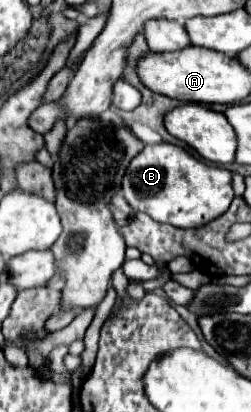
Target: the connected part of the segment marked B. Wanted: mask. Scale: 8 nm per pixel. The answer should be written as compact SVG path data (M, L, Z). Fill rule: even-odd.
M165 142L145 146L143 152L131 160L127 174L123 176L121 192L133 210L149 214L155 222L169 222L177 228L197 228L215 220L235 198L233 174L229 170L207 166L185 148Z

